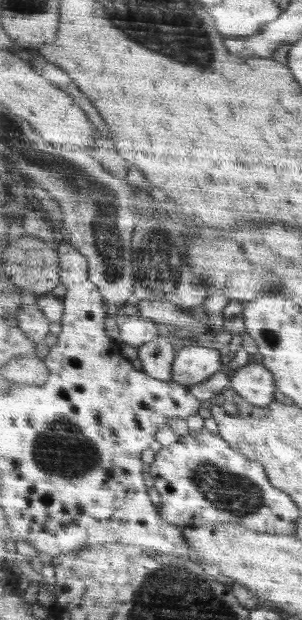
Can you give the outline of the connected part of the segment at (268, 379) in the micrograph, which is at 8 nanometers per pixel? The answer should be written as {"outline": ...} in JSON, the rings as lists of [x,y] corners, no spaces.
{"outline":[[[248,363],[231,374],[230,385],[250,403],[266,407],[276,401],[277,377],[260,363]]]}

